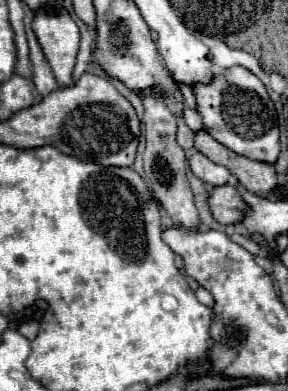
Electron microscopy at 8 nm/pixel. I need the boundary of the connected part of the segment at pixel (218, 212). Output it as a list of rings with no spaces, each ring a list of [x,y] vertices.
[[[230,184],[224,186],[216,186],[210,190],[208,196],[208,204],[210,204],[210,212],[212,216],[220,222],[220,224],[234,224],[242,220],[242,212],[246,208],[242,196],[238,194],[238,190]]]

